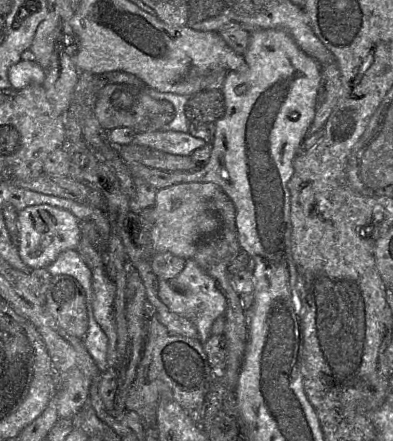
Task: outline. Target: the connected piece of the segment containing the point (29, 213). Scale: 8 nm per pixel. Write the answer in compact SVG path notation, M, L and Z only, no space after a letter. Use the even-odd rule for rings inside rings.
M46 204L24 208L17 213L18 254L30 268L46 268L66 250L76 250L81 240L79 221L70 212Z

